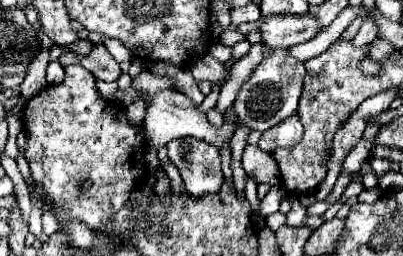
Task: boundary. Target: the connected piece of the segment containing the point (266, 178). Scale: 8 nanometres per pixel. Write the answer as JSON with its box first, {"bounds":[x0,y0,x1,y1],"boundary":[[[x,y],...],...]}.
{"bounds":[242,145,280,185],"boundary":[[[246,145],[242,155],[242,167],[252,179],[256,179],[256,183],[274,185],[280,179],[279,168],[272,153],[260,151],[260,147],[254,145]]]}

